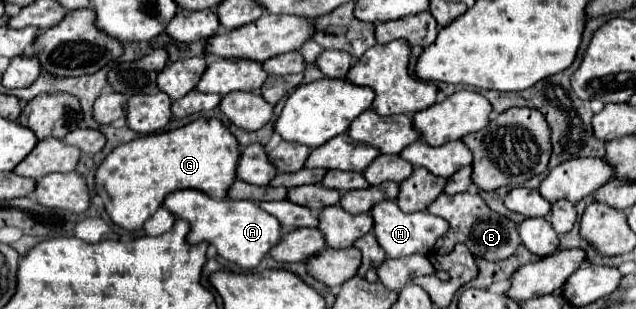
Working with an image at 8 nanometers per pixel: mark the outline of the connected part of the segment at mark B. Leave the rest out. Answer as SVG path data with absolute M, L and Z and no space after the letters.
M462 192L462 194L454 194L454 196L440 194L428 206L428 212L448 220L448 224L450 224L448 236L442 236L434 246L434 250L438 254L448 254L448 252L452 252L452 248L458 242L464 242L476 258L496 262L496 260L504 260L504 258L512 256L512 252L520 246L516 224L512 220L508 220L506 216L494 214L478 194L470 194L470 192Z

